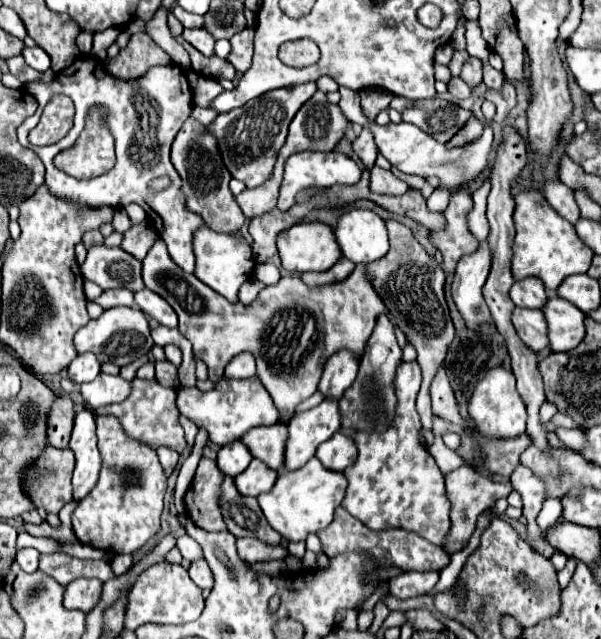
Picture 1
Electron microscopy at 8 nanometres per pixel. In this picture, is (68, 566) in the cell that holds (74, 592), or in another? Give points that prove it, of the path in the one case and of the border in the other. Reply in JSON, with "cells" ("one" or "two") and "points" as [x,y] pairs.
{"cells":"two","points":[[64,586],[67,586],[69,585],[69,583],[71,583],[71,581],[75,581],[75,579],[80,578],[97,578],[104,582]]}

